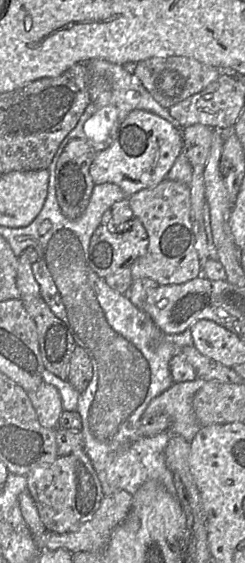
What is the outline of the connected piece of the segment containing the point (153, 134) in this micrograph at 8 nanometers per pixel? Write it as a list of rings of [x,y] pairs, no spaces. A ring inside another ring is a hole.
[[[133,110],[116,130],[110,146],[95,157],[90,175],[95,184],[117,184],[129,197],[165,180],[182,150],[180,128],[152,112]]]

